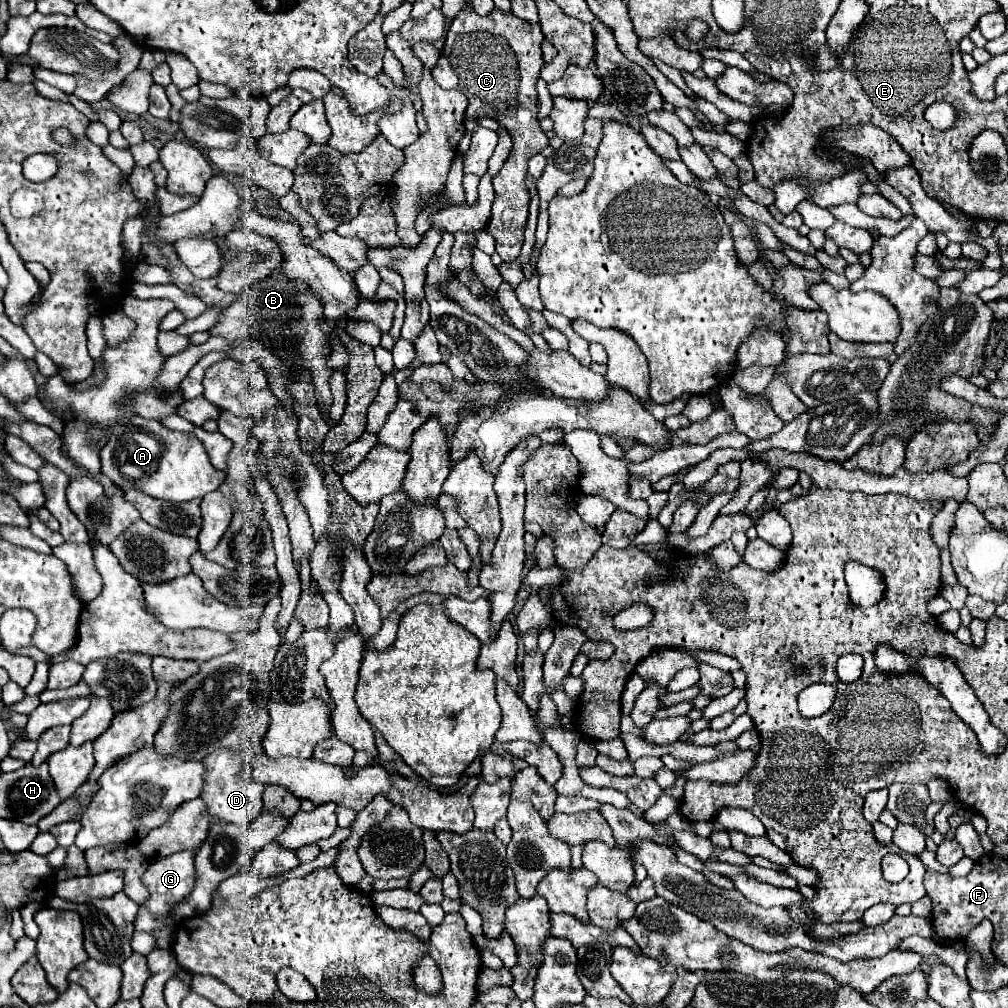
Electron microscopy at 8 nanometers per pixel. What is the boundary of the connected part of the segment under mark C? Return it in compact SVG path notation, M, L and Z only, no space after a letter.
M464 6L452 18L442 56L432 68L432 76L442 88L456 88L466 94L470 102L466 108L466 118L494 118L508 130L514 140L510 158L492 180L496 198L492 204L492 216L486 224L486 232L494 236L496 252L504 262L516 260L524 242L530 202L528 188L524 186L528 160L544 146L548 146L548 138L536 120L538 98L534 90L540 68L544 66L542 42L544 34L538 24L520 20L512 14L504 14L498 8L494 8L488 16L480 16L472 6Z

